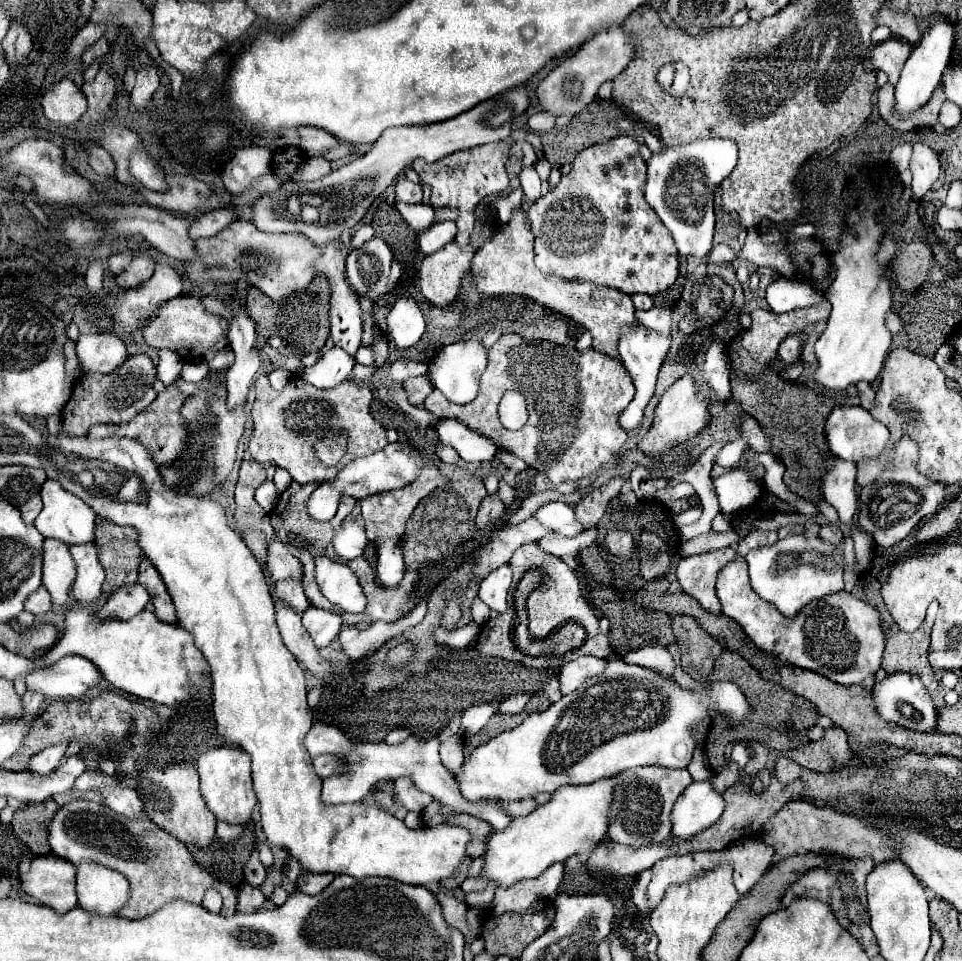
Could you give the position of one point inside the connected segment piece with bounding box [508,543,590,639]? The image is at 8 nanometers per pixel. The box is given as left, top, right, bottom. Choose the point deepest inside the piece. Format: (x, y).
(558, 599)

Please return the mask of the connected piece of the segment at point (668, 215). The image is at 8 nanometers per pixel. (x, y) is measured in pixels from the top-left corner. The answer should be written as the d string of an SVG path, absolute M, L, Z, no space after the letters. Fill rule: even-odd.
M700 139L654 153L648 161L644 197L674 237L682 257L706 257L714 235L714 189L734 169L738 147L730 139Z

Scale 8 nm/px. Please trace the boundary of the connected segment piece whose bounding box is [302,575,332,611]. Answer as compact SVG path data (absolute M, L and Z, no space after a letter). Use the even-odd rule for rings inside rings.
M304 575L304 593L308 597L308 601L314 605L314 607L320 607L320 609L328 609L332 611L332 605L328 603L328 599L320 593L316 581L314 581L314 575Z

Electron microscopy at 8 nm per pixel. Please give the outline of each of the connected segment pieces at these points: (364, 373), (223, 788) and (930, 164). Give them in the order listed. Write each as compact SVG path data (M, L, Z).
M357 363L352 372L352 379L354 380L370 380L375 374L376 368L374 366L364 366Z
M214 747L200 755L198 763L200 773L200 791L206 801L206 807L214 813L218 821L226 821L230 825L246 823L252 815L252 809L256 805L256 793L252 789L252 777L250 777L250 755L240 747Z
M914 147L910 171L912 171L912 197L918 201L924 197L928 189L932 189L934 181L940 175L936 151L932 151L930 147Z

